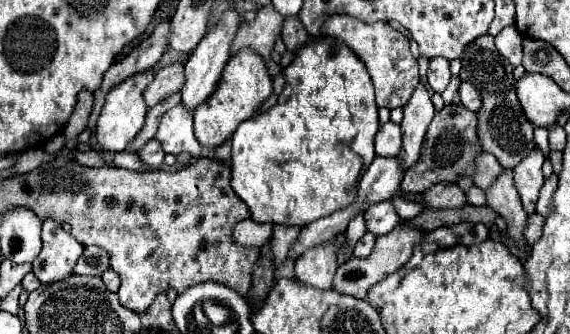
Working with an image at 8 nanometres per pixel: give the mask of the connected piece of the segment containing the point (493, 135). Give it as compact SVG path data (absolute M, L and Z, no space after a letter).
M483 35L477 37L473 43L465 47L465 53L461 57L463 69L461 69L461 81L473 83L483 97L483 107L477 111L479 119L479 137L481 137L481 147L485 153L493 153L505 169L513 169L515 165L521 163L537 145L533 141L533 125L527 121L519 99L515 95L515 79L513 79L513 65L497 53L493 37Z

